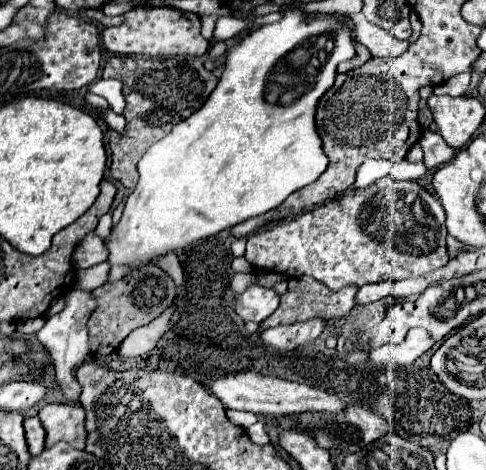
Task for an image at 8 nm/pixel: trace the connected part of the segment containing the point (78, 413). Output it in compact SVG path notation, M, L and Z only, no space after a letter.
M78 403L46 405L40 409L38 417L46 429L46 447L56 445L58 441L68 441L74 449L84 449L84 409Z

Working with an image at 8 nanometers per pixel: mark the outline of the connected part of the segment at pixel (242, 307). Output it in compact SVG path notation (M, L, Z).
M252 285L244 293L236 297L236 313L244 321L264 321L270 317L280 305L280 297L274 293L274 289L266 289L260 285Z

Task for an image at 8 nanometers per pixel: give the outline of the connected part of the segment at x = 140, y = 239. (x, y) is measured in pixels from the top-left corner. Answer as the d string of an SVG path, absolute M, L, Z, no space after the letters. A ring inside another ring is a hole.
M286 9L284 17L278 23L272 25L262 25L260 29L248 33L246 37L242 37L238 41L236 47L232 47L228 51L228 59L226 59L226 69L214 89L214 93L208 97L208 101L204 103L204 107L200 111L196 111L194 115L190 115L188 119L184 119L180 125L174 125L174 129L160 141L156 141L140 159L138 163L138 173L140 173L140 181L136 185L136 189L130 193L130 197L126 199L126 207L124 207L124 215L118 221L118 225L112 227L110 237L104 241L106 249L108 249L108 263L110 265L122 265L132 269L138 267L146 267L152 261L164 257L170 251L176 249L184 249L190 247L192 243L204 239L204 237L212 237L224 229L230 229L242 221L248 221L252 217L264 215L272 209L276 209L290 193L314 183L326 169L328 159L322 151L322 141L316 133L316 125L314 125L314 111L316 111L316 103L318 99L330 89L330 85L334 83L334 75L336 75L336 65L340 61L348 61L350 57L354 57L354 35L344 29L336 19L312 19L306 13L302 13L300 9ZM284 93L290 93L290 103L282 105L282 97Z

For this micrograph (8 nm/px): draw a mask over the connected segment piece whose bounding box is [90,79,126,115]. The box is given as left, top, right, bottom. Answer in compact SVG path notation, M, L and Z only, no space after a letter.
M98 79L90 85L90 91L104 97L110 105L112 105L112 111L118 113L118 115L124 115L124 95L122 95L122 81L118 79Z

